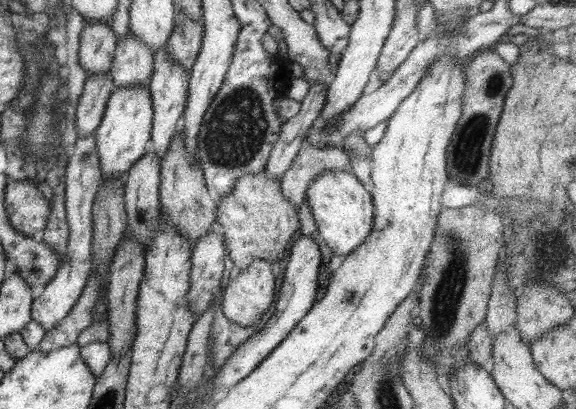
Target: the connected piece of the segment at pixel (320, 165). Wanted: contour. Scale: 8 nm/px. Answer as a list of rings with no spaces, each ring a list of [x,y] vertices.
[[[303,143],[289,170],[281,177],[281,192],[297,211],[306,199],[308,186],[327,170],[351,172],[349,155],[340,147],[334,151]]]

